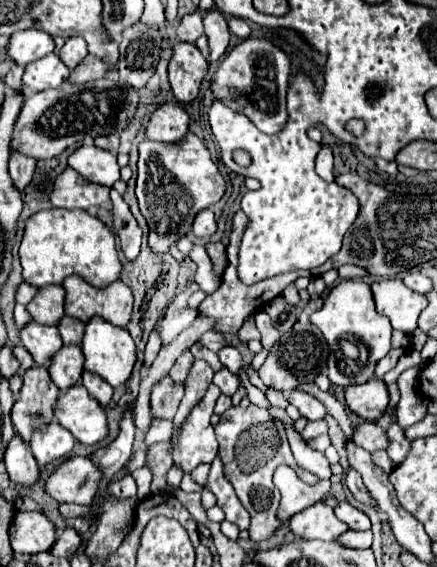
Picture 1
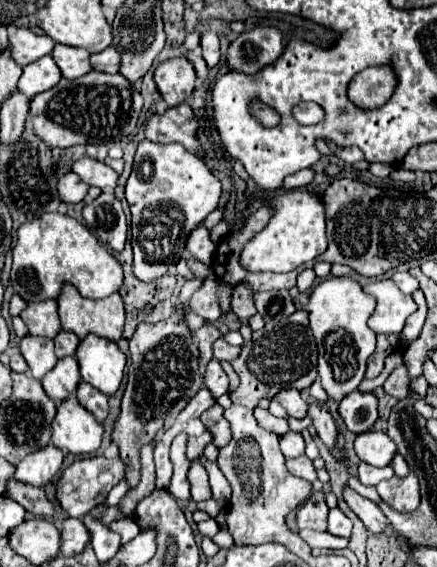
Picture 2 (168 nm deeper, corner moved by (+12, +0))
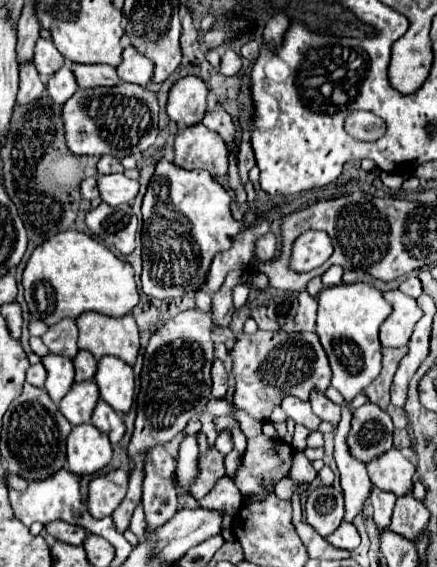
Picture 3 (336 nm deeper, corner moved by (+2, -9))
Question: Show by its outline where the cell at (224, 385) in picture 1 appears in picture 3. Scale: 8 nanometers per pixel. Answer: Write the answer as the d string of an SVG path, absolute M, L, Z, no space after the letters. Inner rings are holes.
M214 359L212 363L212 395L224 397L228 389L228 371L220 359Z

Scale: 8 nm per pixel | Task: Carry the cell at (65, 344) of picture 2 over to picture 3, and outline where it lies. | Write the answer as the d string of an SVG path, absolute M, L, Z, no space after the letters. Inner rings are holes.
M80 351L78 357L74 357L74 367L76 367L76 383L82 383L82 381L90 381L90 379L94 379L98 361L94 359L92 353Z

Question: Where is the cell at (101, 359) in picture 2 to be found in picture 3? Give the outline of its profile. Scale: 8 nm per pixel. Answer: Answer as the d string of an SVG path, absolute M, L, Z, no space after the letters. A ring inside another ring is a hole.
M102 357L94 377L100 389L100 399L116 413L128 413L134 401L134 373L118 357Z

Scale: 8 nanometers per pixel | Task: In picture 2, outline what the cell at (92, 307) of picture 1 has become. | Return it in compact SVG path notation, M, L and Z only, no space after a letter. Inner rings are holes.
M68 282L62 286L62 292L58 296L58 314L60 314L62 330L74 332L78 338L84 338L88 332L94 332L102 338L118 342L124 330L124 302L118 292L100 300L92 300L92 298L80 296L80 292Z

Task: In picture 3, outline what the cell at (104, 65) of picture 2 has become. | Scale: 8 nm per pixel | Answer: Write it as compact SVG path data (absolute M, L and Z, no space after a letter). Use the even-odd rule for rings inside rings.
M132 45L124 49L124 61L122 65L116 69L118 71L118 77L126 83L136 83L136 85L142 85L146 87L150 81L152 81L152 75L154 75L154 63L138 53Z

